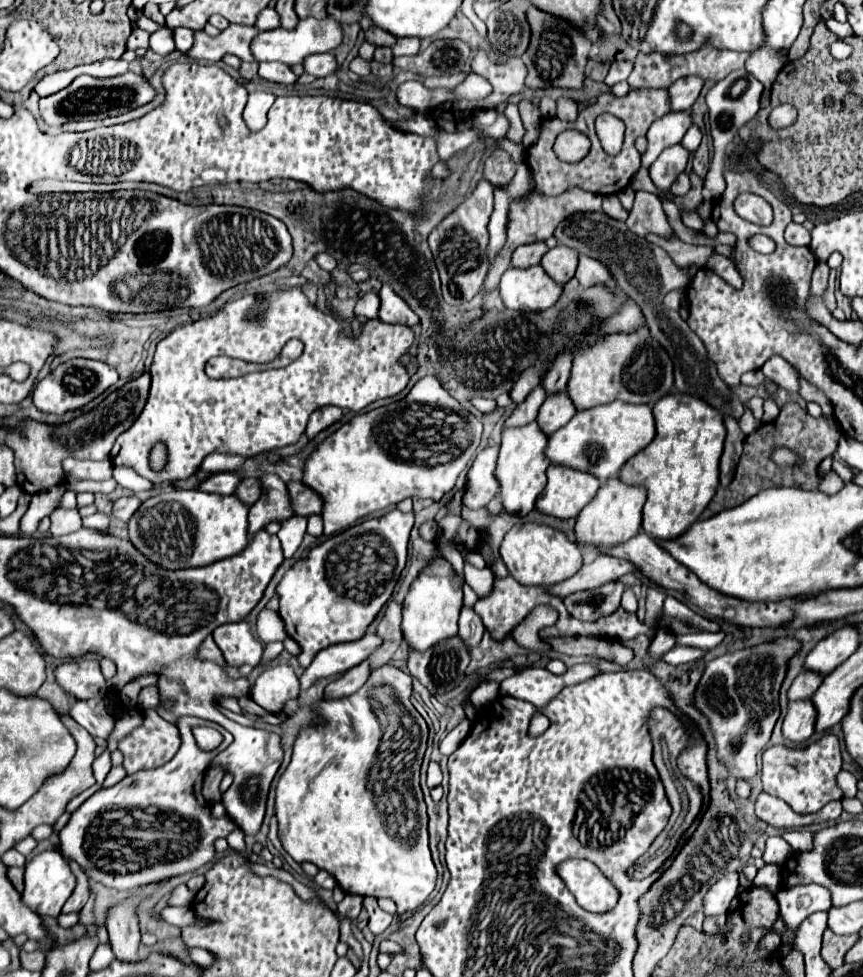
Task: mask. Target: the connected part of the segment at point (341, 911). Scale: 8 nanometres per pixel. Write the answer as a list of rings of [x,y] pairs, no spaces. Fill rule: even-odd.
[[[345,895],[345,899],[337,905],[337,915],[339,917],[347,917],[349,921],[357,919],[359,911],[361,911],[361,897],[359,895]]]

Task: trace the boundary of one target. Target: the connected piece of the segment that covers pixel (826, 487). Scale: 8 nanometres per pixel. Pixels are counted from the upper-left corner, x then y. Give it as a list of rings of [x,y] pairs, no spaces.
[[[829,471],[829,473],[823,477],[821,485],[819,485],[819,489],[821,489],[823,493],[837,493],[841,487],[843,487],[843,481],[841,481],[841,477],[839,477],[835,471]]]

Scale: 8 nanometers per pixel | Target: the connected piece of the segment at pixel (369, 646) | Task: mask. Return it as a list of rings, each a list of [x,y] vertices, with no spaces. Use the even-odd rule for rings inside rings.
[[[367,633],[359,641],[331,645],[331,649],[323,649],[323,653],[319,653],[319,657],[315,657],[315,661],[305,669],[303,677],[299,679],[301,689],[307,689],[313,681],[317,681],[321,677],[345,673],[347,669],[359,665],[361,661],[365,661],[371,655],[371,651],[379,643],[381,643],[381,639],[375,633]]]

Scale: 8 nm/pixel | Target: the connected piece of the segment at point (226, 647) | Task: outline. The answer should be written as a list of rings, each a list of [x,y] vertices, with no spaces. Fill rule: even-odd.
[[[247,621],[225,623],[213,631],[217,647],[223,651],[227,665],[259,665],[263,655],[263,645],[253,637],[251,625]]]

